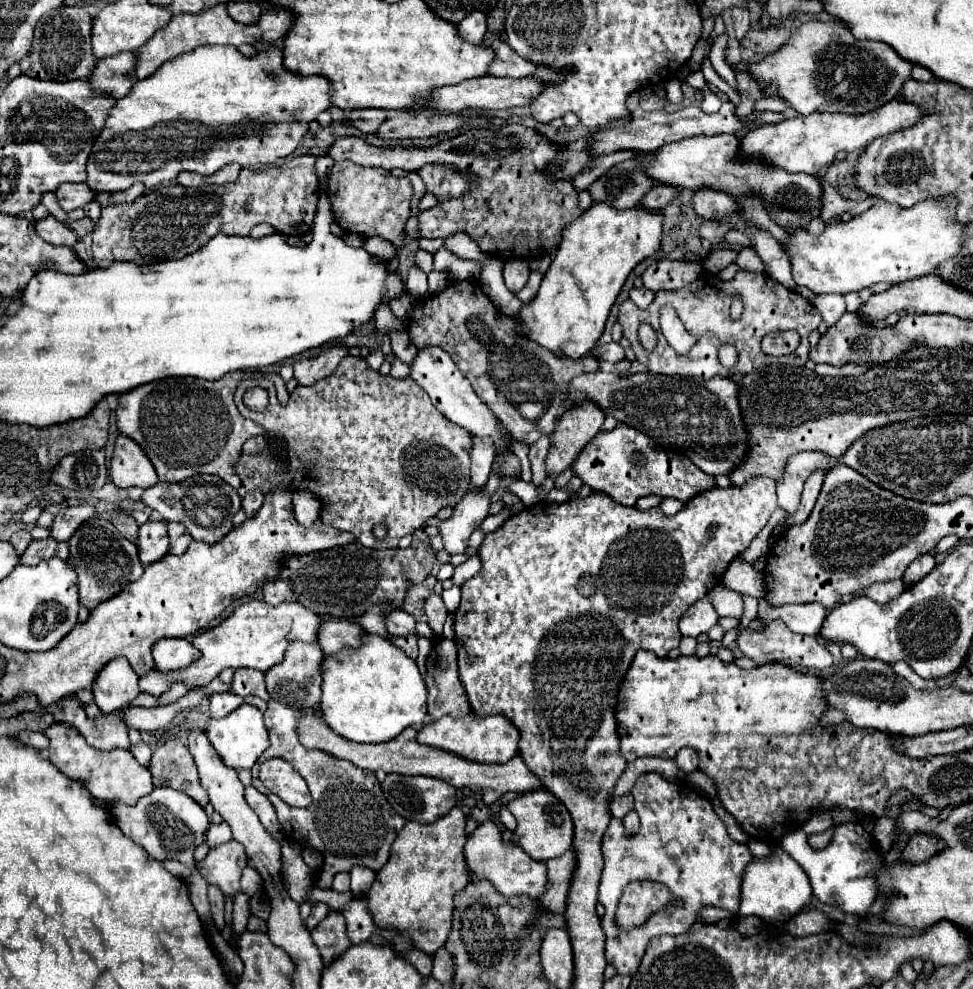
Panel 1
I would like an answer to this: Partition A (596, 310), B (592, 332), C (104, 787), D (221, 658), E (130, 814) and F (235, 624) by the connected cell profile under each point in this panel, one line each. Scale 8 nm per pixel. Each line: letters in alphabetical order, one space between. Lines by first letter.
A B
C
D F
E

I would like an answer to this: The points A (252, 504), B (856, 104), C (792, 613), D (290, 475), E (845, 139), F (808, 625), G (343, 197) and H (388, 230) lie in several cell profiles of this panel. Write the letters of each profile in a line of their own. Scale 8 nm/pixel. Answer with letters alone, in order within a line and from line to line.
A
B
C F
D
E
G H

